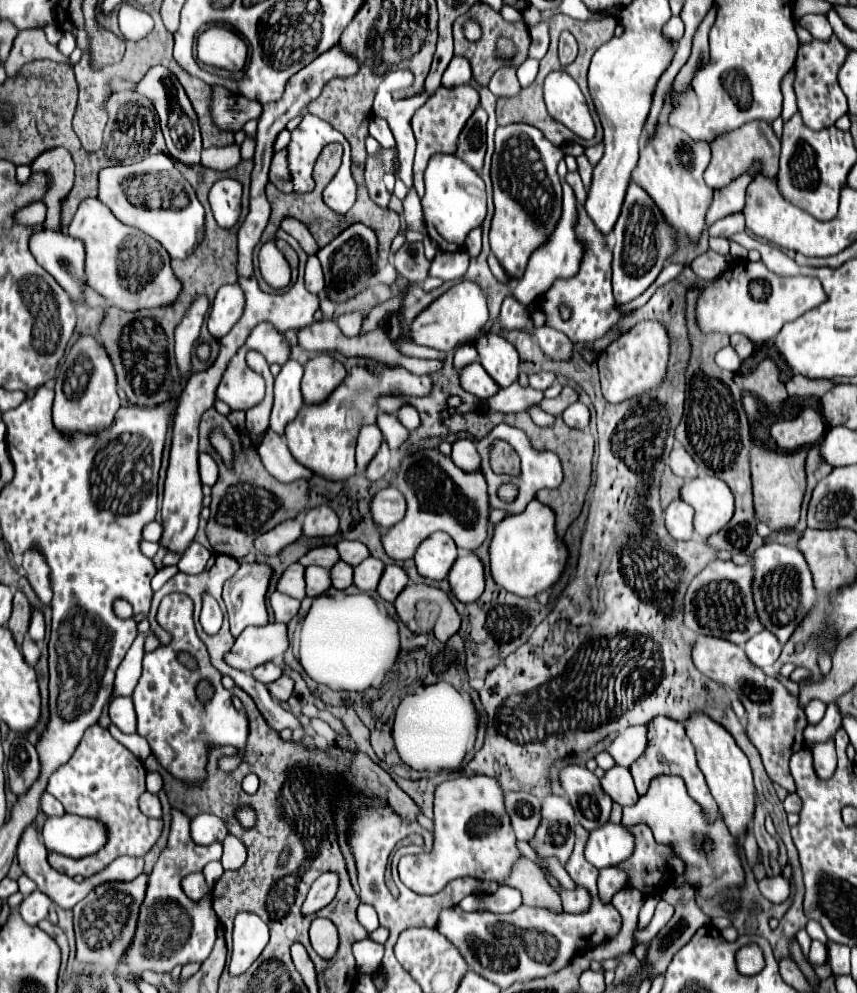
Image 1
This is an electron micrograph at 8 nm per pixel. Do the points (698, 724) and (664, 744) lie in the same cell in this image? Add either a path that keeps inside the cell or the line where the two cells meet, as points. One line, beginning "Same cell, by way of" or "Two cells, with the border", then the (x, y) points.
Two cells, with the border (684, 722), (688, 738), (695, 748), (697, 765), (704, 775), (713, 799), (718, 805)

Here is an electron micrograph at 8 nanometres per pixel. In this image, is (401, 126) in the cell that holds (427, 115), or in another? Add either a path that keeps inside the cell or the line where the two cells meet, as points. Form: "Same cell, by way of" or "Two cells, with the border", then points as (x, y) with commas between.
Two cells, with the border (414, 187), (413, 165), (416, 153), (416, 139), (411, 119), (416, 110), (420, 109), (430, 99), (430, 96)

